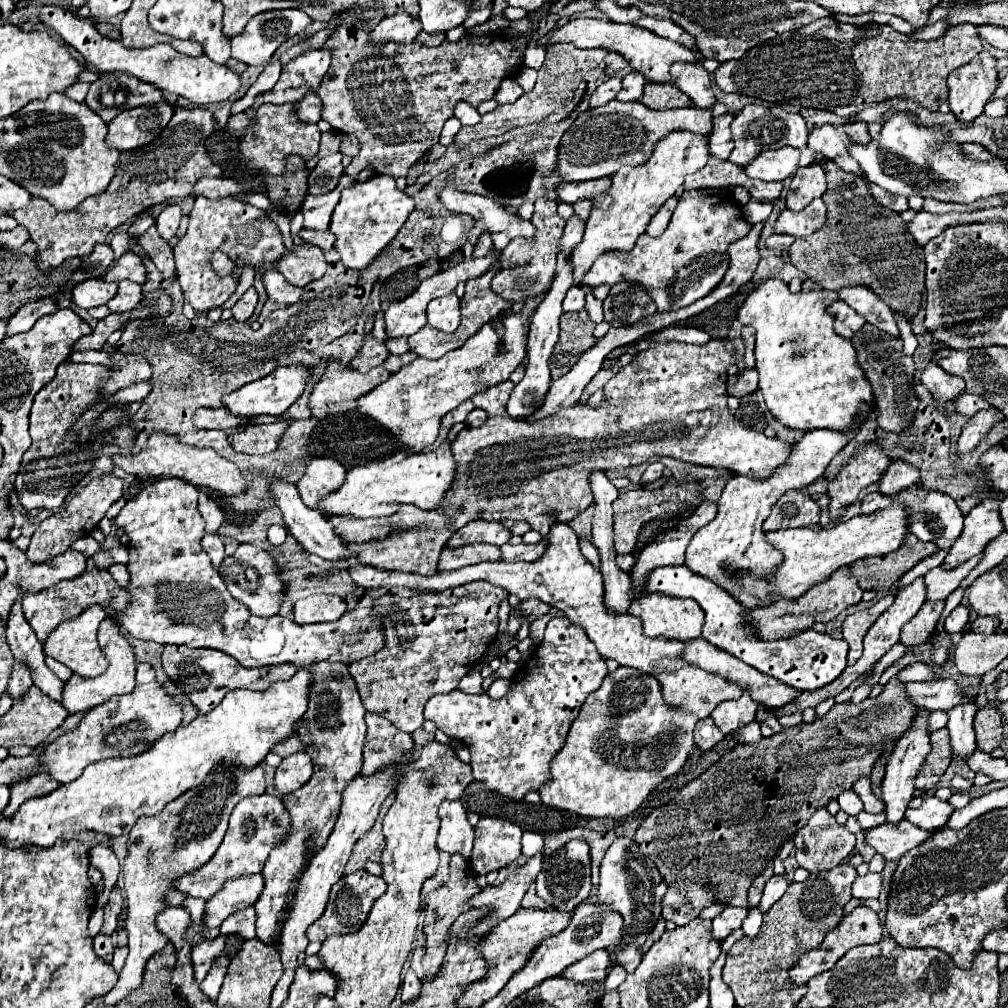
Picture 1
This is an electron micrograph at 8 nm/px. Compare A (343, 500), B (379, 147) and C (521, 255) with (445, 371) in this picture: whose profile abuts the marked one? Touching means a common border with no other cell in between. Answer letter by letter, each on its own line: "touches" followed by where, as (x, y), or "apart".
A: touches (413, 452)
B: apart
C: touches (534, 296)

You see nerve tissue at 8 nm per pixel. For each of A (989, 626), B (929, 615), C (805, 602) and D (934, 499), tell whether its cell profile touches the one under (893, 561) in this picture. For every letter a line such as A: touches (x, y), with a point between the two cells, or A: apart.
A: apart
B: apart
C: touches (854, 578)
D: touches (923, 540)

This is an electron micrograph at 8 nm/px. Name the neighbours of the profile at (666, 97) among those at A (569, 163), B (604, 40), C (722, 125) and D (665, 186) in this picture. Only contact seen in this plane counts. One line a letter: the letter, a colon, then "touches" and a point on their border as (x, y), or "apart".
A: touches (664, 108)
B: touches (658, 83)
C: apart
D: apart

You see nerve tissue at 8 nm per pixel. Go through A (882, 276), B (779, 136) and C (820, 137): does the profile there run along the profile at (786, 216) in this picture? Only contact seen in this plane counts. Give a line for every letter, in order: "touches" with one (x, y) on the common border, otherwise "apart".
A: touches (822, 225)
B: apart
C: apart

